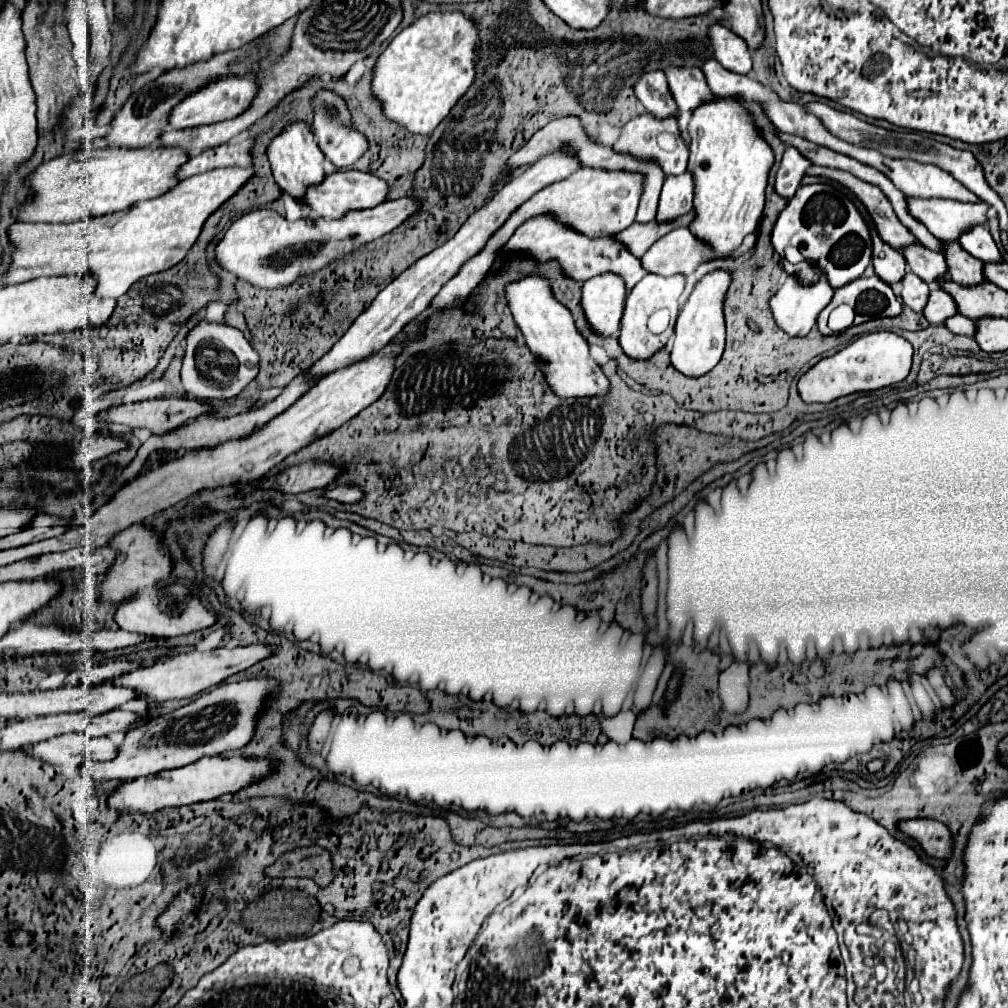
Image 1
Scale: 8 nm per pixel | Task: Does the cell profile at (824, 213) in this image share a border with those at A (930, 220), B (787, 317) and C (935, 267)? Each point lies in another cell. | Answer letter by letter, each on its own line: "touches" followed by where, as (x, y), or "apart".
A: apart
B: touches (813, 282)
C: apart

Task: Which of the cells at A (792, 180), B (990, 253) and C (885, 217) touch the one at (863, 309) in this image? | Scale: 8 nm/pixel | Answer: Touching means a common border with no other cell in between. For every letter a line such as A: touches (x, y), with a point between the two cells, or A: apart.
A: apart
B: apart
C: apart

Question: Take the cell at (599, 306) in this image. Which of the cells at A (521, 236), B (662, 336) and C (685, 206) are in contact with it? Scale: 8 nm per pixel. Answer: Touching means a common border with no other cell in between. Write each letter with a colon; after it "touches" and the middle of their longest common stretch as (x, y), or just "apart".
A: touches (610, 272)
B: touches (621, 316)
C: apart

